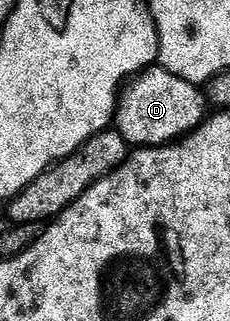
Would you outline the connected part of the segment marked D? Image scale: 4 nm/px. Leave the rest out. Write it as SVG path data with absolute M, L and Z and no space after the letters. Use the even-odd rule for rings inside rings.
M150 67L124 86L117 103L116 128L130 147L171 145L186 137L206 120L207 97L198 86L171 75L171 71Z

